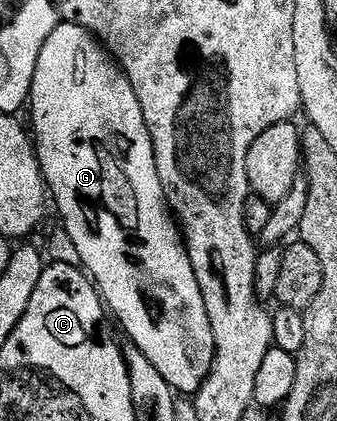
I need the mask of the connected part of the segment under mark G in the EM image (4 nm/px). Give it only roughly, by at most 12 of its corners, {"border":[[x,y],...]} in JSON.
{"border":[[59,23],[35,155],[126,339],[179,394],[213,326],[141,102]]}

